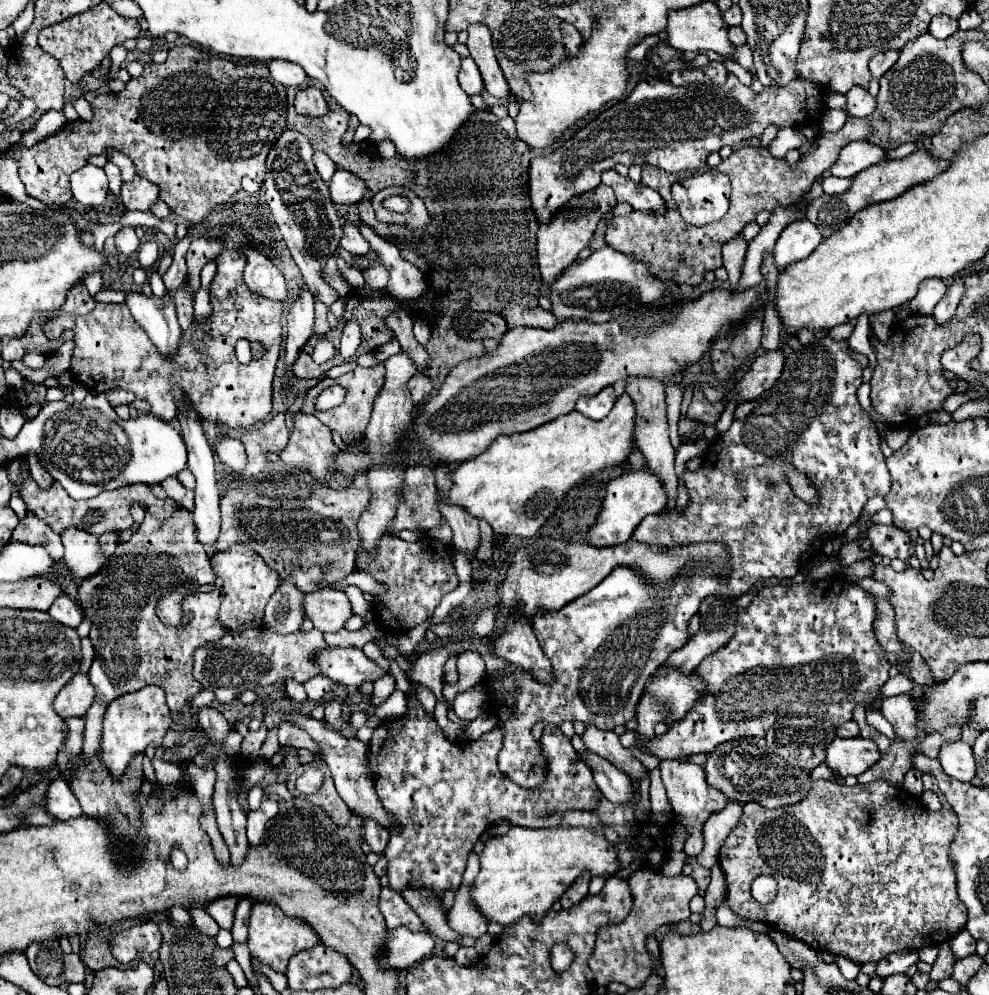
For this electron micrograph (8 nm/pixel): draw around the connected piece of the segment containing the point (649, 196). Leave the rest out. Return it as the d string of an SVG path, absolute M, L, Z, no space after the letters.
M614 169L602 173L602 183L614 189L618 201L626 201L634 205L634 209L638 211L654 211L654 213L664 211L664 199L654 189L642 183L634 183L630 177L622 177Z

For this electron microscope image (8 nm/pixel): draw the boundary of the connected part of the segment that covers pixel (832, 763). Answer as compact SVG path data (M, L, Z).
M834 737L826 749L826 765L842 777L858 777L872 763L880 759L880 751L874 741L866 741L862 737L840 739Z

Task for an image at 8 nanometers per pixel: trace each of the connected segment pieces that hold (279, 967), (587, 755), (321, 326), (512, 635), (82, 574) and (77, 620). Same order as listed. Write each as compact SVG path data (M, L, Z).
M254 901L252 903L252 911L250 911L250 931L248 931L248 949L250 955L254 959L258 959L260 963L266 963L268 967L272 967L274 971L284 973L288 959L302 951L308 949L312 945L320 943L318 935L300 919L290 919L288 915L284 915L284 911L270 901Z
M580 751L578 753L588 767L592 767L592 775L596 779L596 785L600 787L602 795L610 799L612 803L624 803L632 797L632 783L626 773L616 769L608 759L592 753L592 751Z
M316 301L316 323L314 323L314 333L316 333L316 335L324 335L324 333L330 331L330 327L328 327L328 323L326 323L324 311L326 311L326 305L320 303L320 301Z
M520 613L512 617L514 621L508 623L500 637L496 637L494 653L530 671L538 683L552 683L552 663L548 663L548 657L544 657L544 651L534 637L532 625Z
M68 527L62 535L64 543L64 561L72 571L74 579L82 581L100 571L106 565L106 559L98 547L98 537L88 531L78 531L78 527Z
M60 595L48 609L48 615L68 627L78 627L82 623L82 609L72 599L68 599L68 595Z

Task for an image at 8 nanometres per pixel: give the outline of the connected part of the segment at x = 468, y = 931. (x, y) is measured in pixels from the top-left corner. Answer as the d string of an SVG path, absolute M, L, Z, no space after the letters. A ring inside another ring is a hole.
M470 851L468 867L466 867L462 885L456 891L456 901L454 901L452 909L448 911L448 925L450 925L450 929L454 929L462 937L470 935L474 939L484 935L486 929L488 929L488 921L482 917L482 913L474 907L474 903L470 899L470 885L472 885L474 877L478 875L478 869L480 869L478 855L474 851Z

